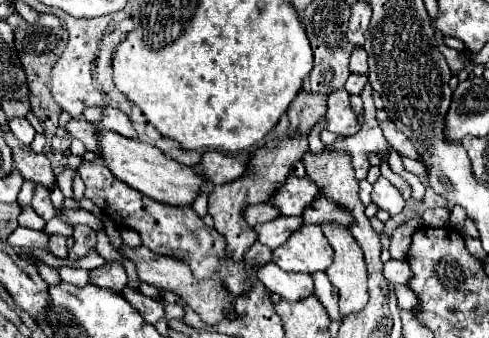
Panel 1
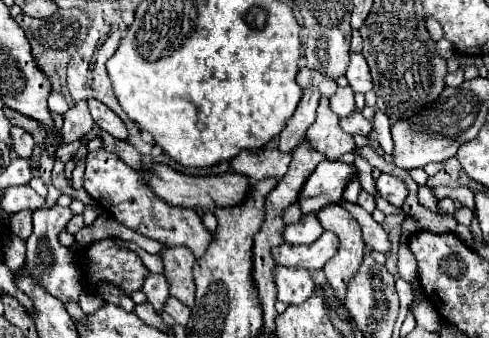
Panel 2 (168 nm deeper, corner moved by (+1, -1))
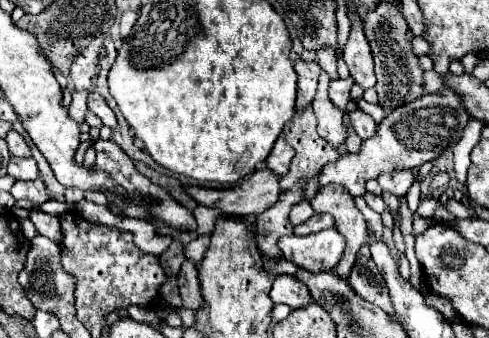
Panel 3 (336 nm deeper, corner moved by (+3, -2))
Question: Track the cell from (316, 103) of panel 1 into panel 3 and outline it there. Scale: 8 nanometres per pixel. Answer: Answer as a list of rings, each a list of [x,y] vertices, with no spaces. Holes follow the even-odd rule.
[[[318,48],[318,50],[304,50],[302,60],[316,60],[324,72],[328,72],[330,78],[338,78],[336,72],[336,48]]]

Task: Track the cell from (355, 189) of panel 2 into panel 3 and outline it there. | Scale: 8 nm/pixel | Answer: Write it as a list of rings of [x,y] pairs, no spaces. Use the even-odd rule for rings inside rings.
[[[354,198],[356,200],[356,206],[358,206],[358,210],[364,214],[364,218],[366,218],[366,224],[368,224],[368,230],[380,240],[382,238],[382,220],[380,220],[380,214],[378,212],[374,212],[366,202],[364,202],[364,198]]]

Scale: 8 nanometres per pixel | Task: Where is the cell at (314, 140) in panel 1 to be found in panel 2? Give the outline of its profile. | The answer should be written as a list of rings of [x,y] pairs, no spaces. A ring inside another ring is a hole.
[[[338,87],[338,91],[330,97],[330,109],[338,117],[348,117],[354,111],[354,91],[350,91],[350,87]]]

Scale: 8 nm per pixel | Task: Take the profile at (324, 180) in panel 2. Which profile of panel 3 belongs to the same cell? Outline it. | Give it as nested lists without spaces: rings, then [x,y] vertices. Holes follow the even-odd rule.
[[[442,88],[434,94],[424,94],[412,100],[410,104],[392,110],[378,124],[376,134],[362,142],[360,152],[348,152],[340,156],[336,162],[326,164],[320,174],[320,186],[340,184],[348,188],[352,196],[364,196],[366,180],[378,178],[380,172],[388,172],[388,168],[414,168],[438,158],[448,146],[460,140],[468,120],[470,116],[468,112],[464,112],[464,108],[460,108],[460,96],[456,96],[454,92]]]

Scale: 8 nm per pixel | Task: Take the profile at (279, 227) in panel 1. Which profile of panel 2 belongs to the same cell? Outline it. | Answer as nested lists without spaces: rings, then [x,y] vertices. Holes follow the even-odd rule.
[[[302,215],[302,219],[294,225],[286,225],[282,237],[290,245],[308,245],[314,243],[322,235],[322,225],[318,223],[316,215]]]

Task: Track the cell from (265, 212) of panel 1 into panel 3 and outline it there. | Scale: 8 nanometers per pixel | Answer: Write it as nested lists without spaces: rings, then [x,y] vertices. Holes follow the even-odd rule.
[[[302,200],[302,202],[298,202],[298,204],[290,210],[290,222],[292,222],[294,226],[298,226],[298,224],[306,222],[312,214],[314,214],[314,210],[312,210],[310,202],[308,202],[308,200]]]

